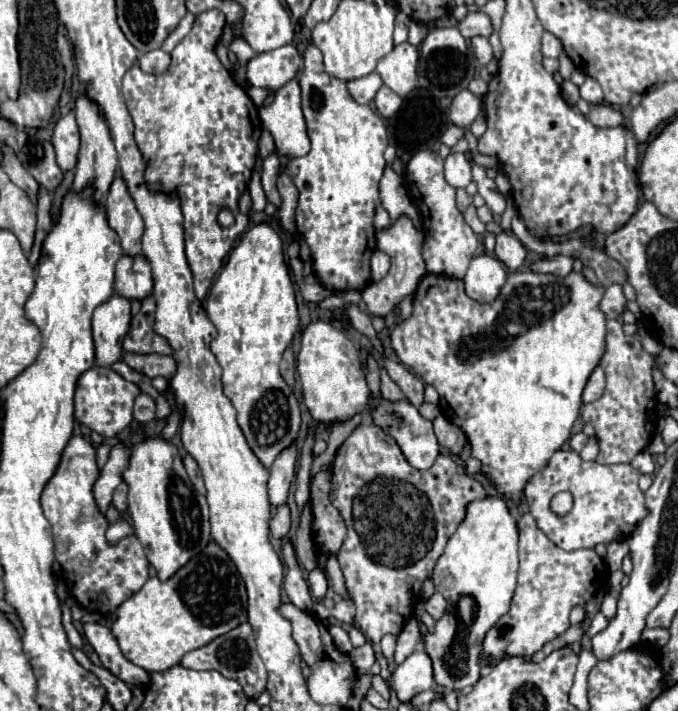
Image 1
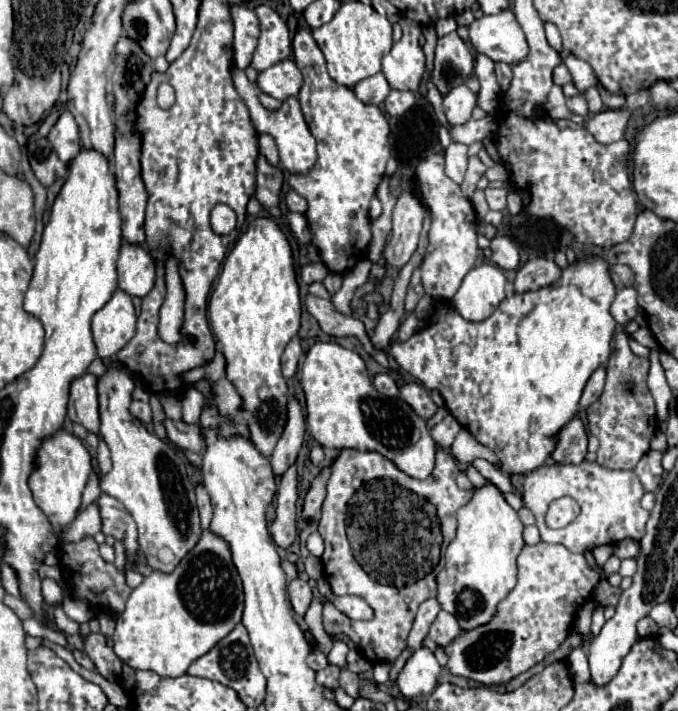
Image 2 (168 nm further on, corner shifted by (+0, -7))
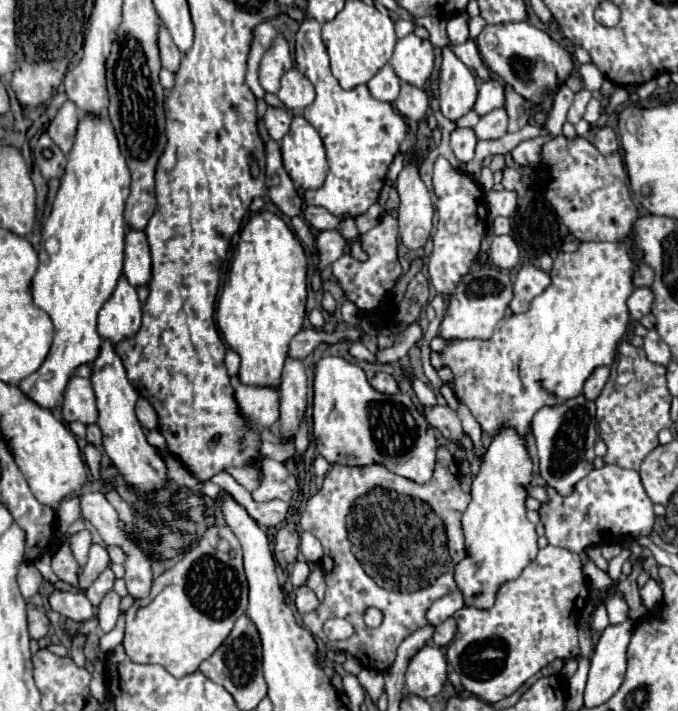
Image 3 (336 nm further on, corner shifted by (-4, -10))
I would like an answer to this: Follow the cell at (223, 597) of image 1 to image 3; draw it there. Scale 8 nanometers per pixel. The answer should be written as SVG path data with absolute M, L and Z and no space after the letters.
M210 524L200 536L198 544L170 570L160 574L150 588L150 594L134 600L126 612L124 650L136 664L160 664L174 678L184 678L198 670L198 666L216 652L228 638L234 622L246 612L248 584L242 568L242 548L232 530L224 524Z

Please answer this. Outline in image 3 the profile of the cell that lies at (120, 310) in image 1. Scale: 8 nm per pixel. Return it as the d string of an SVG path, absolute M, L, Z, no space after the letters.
M122 276L114 294L98 314L98 334L108 342L118 344L140 330L140 320L142 306L138 302L136 288L132 288Z

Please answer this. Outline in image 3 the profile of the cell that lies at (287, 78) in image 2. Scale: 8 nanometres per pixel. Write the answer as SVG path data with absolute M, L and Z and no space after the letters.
M290 68L280 80L278 98L292 112L302 112L314 100L312 82L304 74L300 74L296 68Z

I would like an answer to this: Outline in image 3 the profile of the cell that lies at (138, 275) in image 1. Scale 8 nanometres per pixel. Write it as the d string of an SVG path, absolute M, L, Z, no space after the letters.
M128 230L126 248L124 248L124 276L128 282L138 286L148 286L152 280L152 258L146 234L140 230Z

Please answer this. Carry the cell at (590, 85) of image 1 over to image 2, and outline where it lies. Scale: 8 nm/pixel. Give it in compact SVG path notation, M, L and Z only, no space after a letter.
M596 87L588 89L588 93L586 93L586 101L588 101L590 115L596 115L596 113L600 113L600 111L604 109L604 105L602 105L602 99L600 99L600 93L596 91Z

